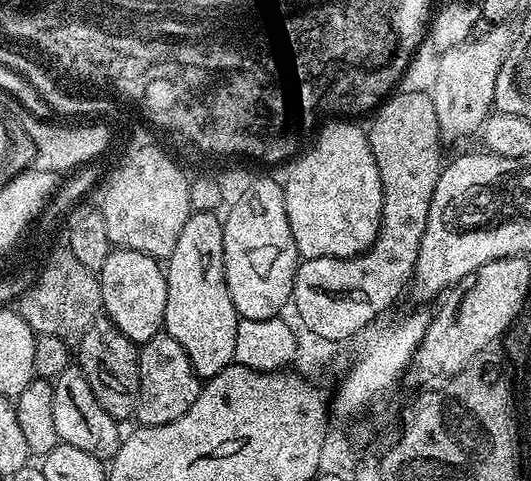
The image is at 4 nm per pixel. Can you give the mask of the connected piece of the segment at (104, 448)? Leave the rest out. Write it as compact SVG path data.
M69 367L62 375L55 378L54 391L54 427L58 427L61 442L74 447L82 447L82 451L90 451L101 459L111 458L120 446L122 432L117 418L112 417L98 403L94 391L90 391L90 383L86 383L86 375L79 367Z

